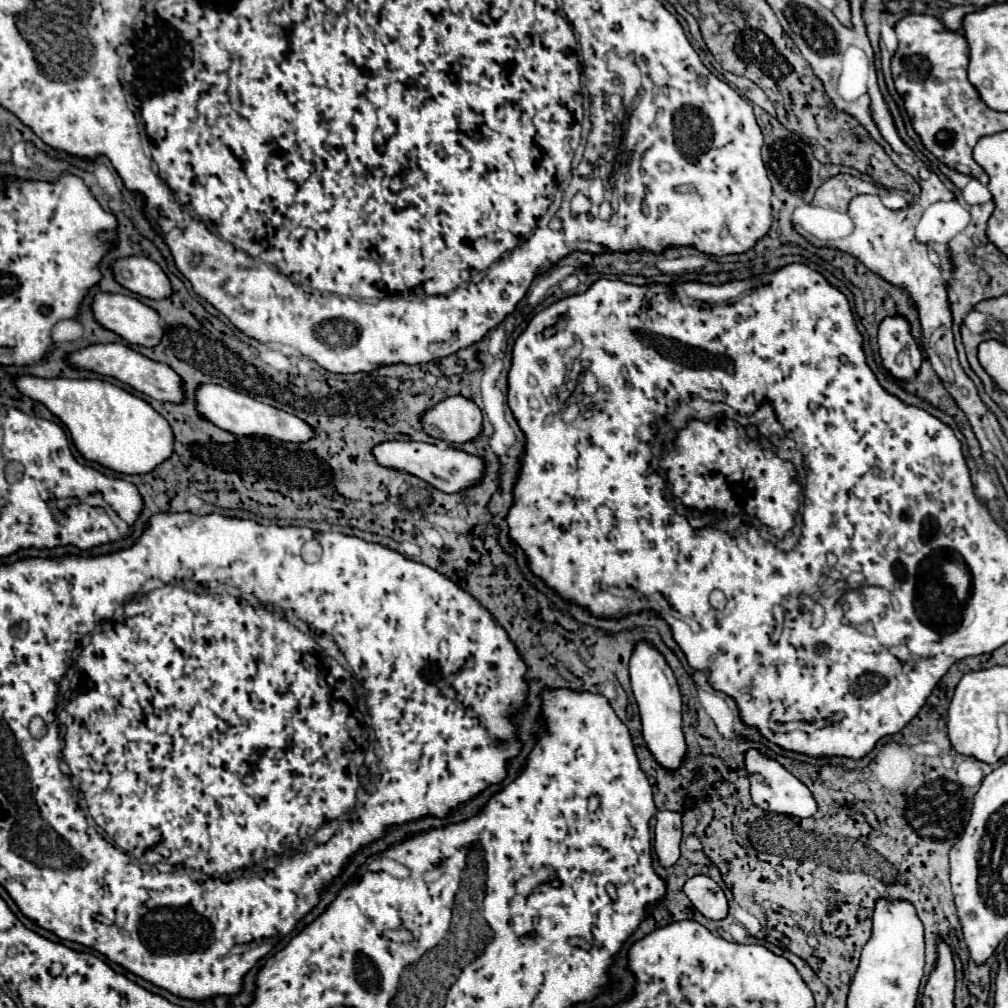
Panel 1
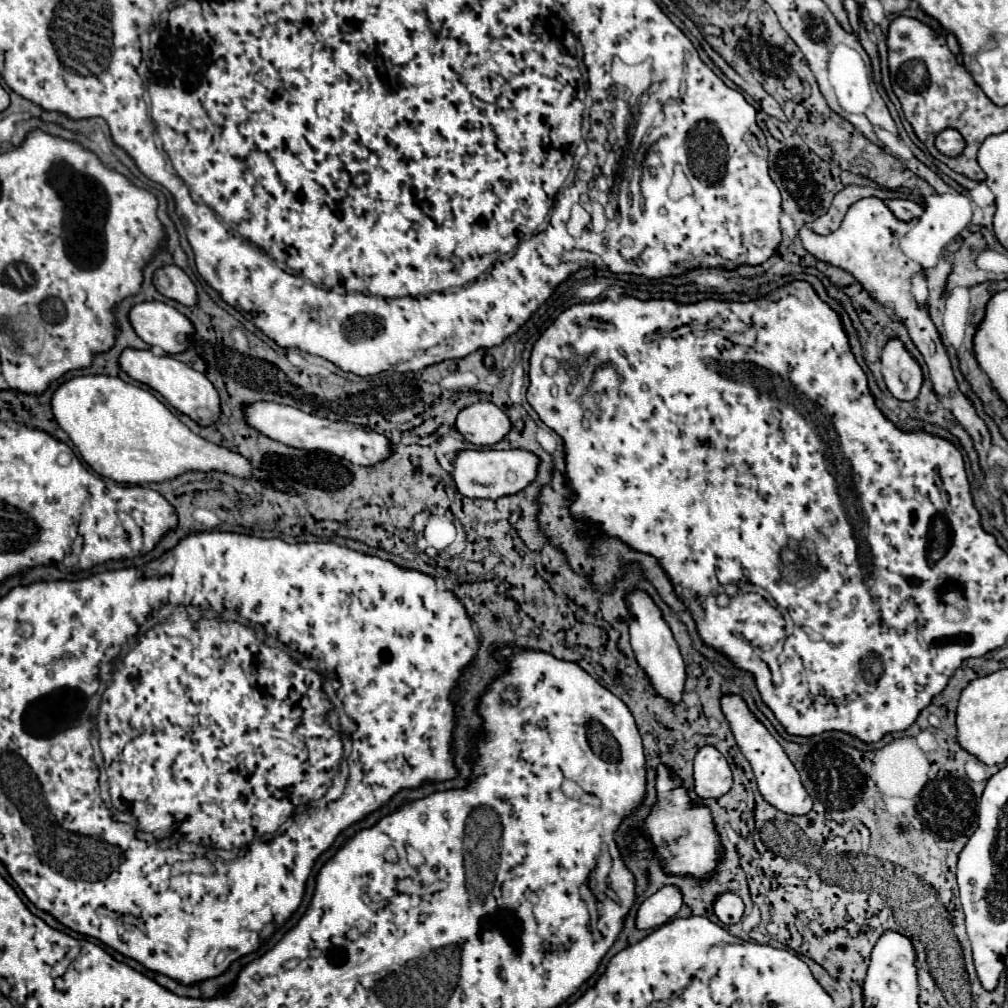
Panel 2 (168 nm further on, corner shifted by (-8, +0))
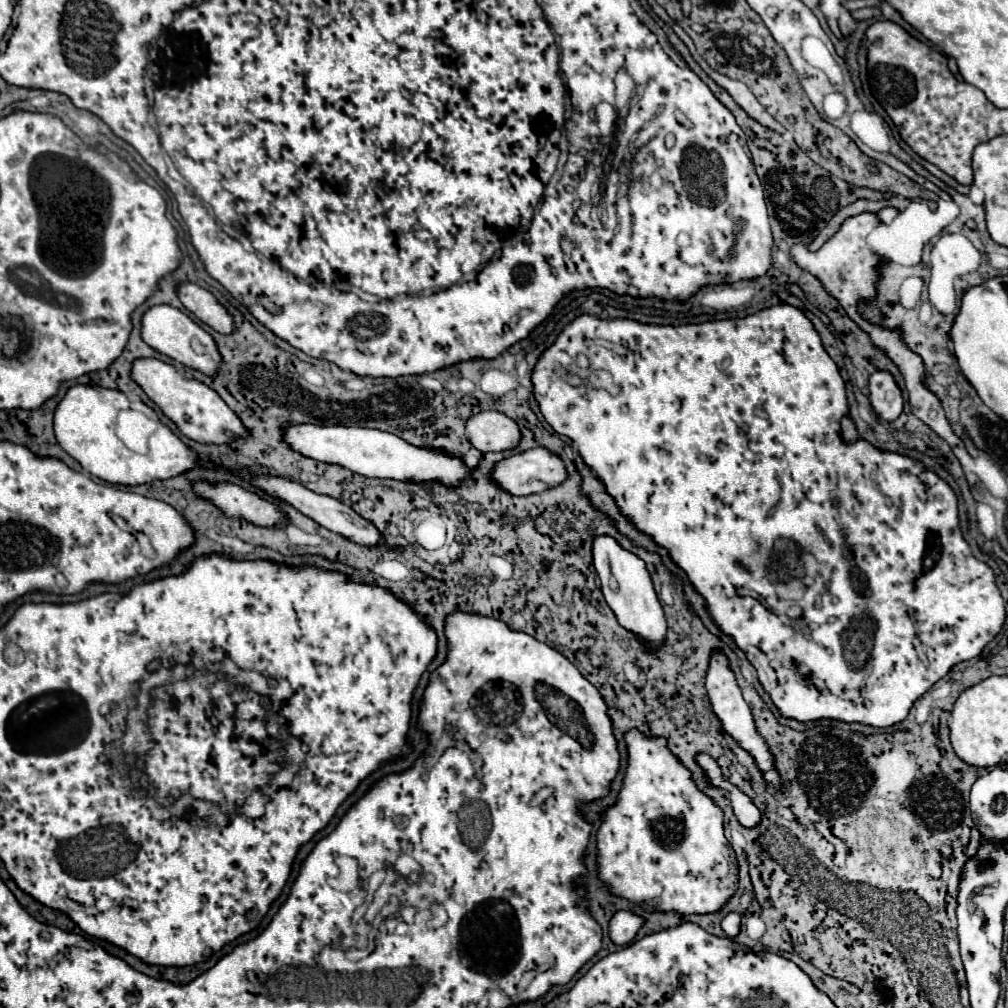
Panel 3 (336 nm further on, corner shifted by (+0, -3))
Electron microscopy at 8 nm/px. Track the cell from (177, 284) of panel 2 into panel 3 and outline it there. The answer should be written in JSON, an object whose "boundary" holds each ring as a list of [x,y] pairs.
{"boundary":[[[191,282],[177,284],[177,292],[179,292],[181,304],[189,312],[193,312],[201,322],[209,324],[213,330],[217,330],[221,334],[231,332],[233,320],[225,312],[225,308],[217,304],[217,300],[215,300],[215,296],[211,292],[207,292],[205,288],[201,288],[197,284],[191,284]]]}

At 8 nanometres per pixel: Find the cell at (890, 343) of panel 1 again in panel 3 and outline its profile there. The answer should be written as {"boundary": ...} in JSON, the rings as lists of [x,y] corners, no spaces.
{"boundary":[[[887,370],[871,374],[869,400],[883,422],[893,422],[903,412],[903,392]]]}

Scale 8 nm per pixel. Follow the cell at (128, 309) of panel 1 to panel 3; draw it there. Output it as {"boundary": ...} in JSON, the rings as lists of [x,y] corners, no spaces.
{"boundary":[[[161,304],[149,308],[143,318],[141,318],[141,338],[145,344],[149,344],[153,350],[189,366],[205,374],[215,374],[219,368],[219,352],[215,350],[215,340],[201,328],[197,326],[185,312]]]}

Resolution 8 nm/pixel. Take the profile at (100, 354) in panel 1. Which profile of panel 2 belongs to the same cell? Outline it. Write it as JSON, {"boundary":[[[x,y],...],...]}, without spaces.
{"boundary":[[[125,349],[119,357],[119,365],[129,377],[133,377],[135,381],[145,383],[151,389],[155,389],[157,393],[161,393],[165,397],[165,401],[169,401],[177,411],[191,417],[201,427],[209,427],[211,423],[215,423],[215,419],[219,419],[221,403],[219,403],[219,393],[215,391],[213,383],[203,373],[187,367],[185,363],[181,363],[169,355],[159,357],[159,355],[153,355],[151,351]]]}

